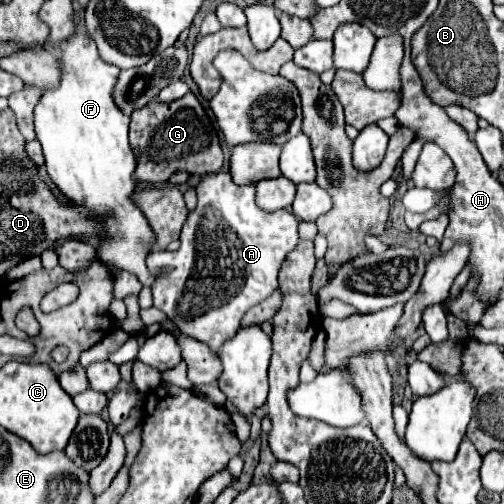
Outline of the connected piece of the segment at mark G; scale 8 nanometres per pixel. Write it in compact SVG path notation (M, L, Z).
M193 92L169 104L153 102L151 106L135 110L131 114L129 142L137 158L135 178L141 182L167 182L177 168L195 176L205 176L219 172L223 166L223 150L217 132Z

